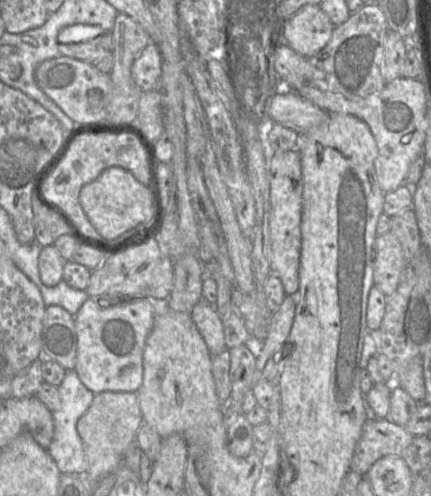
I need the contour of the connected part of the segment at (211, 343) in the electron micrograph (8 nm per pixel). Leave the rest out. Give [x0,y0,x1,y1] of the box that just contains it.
[190,297,227,357]

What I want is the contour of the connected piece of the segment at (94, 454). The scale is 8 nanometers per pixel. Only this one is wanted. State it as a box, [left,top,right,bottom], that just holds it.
[76,391,143,480]

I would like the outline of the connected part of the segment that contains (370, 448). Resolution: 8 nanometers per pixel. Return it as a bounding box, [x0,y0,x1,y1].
[350,418,414,476]

